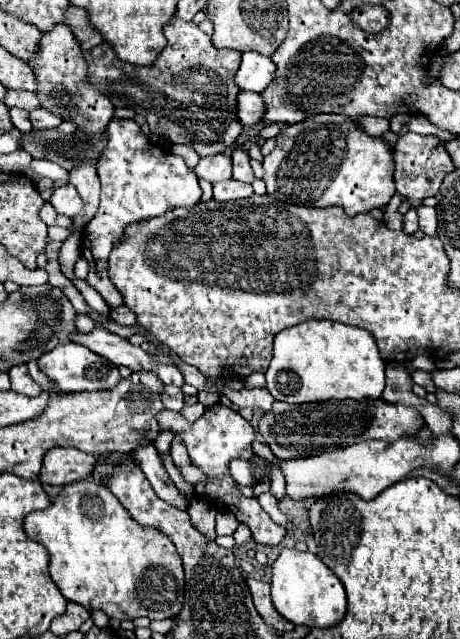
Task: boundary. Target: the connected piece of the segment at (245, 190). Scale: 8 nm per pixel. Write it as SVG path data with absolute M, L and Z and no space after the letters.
M234 179L214 185L214 199L216 199L216 201L246 199L246 197L250 197L252 193L254 193L254 191L252 191L252 185L240 183L240 181L234 181Z

